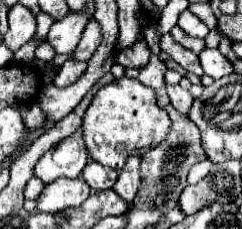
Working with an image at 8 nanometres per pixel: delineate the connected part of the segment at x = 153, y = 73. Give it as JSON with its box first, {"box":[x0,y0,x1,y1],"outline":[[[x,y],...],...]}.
{"box":[125,54,167,90],"outline":[[[151,54],[147,66],[143,66],[141,70],[129,68],[129,70],[125,70],[125,76],[137,78],[141,84],[145,84],[145,86],[149,86],[153,90],[159,90],[159,88],[165,86],[165,80],[163,80],[165,72],[167,72],[167,66],[155,54]]]}

